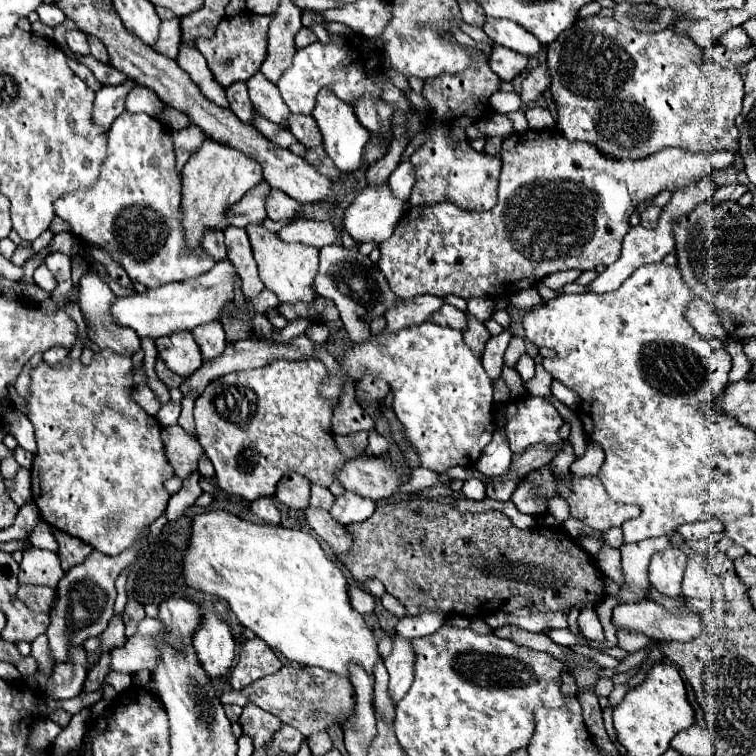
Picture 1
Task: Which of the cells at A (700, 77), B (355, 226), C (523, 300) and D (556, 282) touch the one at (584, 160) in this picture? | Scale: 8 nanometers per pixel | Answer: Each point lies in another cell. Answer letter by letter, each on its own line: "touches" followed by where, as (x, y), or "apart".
A: touches (643, 157)
B: touches (395, 227)
C: touches (520, 289)
D: touches (562, 270)

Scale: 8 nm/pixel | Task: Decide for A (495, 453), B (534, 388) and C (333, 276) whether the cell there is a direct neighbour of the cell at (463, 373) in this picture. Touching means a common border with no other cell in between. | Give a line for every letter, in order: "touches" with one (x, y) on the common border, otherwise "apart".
A: touches (485, 447)
B: apart
C: touches (364, 342)

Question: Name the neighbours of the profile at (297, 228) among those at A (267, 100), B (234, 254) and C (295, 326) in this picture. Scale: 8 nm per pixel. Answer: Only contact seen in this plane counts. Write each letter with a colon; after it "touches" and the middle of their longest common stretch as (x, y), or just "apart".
A: apart
B: apart
C: apart

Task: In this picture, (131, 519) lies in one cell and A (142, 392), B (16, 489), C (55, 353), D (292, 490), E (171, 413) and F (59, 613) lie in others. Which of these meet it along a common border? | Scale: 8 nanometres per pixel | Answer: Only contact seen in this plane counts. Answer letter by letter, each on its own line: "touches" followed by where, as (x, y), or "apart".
A: touches (138, 402)
B: touches (31, 485)
C: touches (54, 363)
D: apart
E: touches (158, 421)
F: touches (119, 553)

